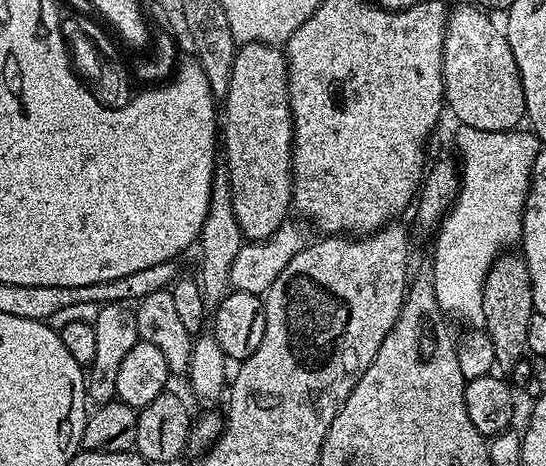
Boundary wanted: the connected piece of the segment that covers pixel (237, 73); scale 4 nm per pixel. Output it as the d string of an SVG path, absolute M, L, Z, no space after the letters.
M244 43L237 50L233 73L225 102L225 125L221 127L221 141L225 143L226 174L231 185L234 216L246 240L264 242L288 220L293 207L292 149L294 147L294 119L288 97L286 54L268 43Z

